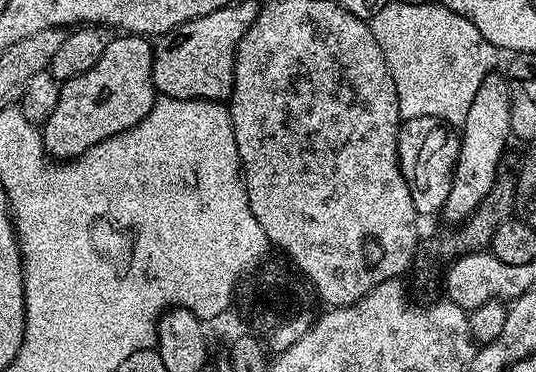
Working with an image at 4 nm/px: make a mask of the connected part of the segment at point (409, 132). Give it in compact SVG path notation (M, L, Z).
M419 116L407 118L402 121L401 131L397 137L397 155L403 176L411 188L411 200L415 200L415 208L418 215L440 215L447 204L447 196L451 196L451 184L453 183L453 167L457 165L457 153L461 150L461 140L458 131L454 127L439 121L431 116Z

